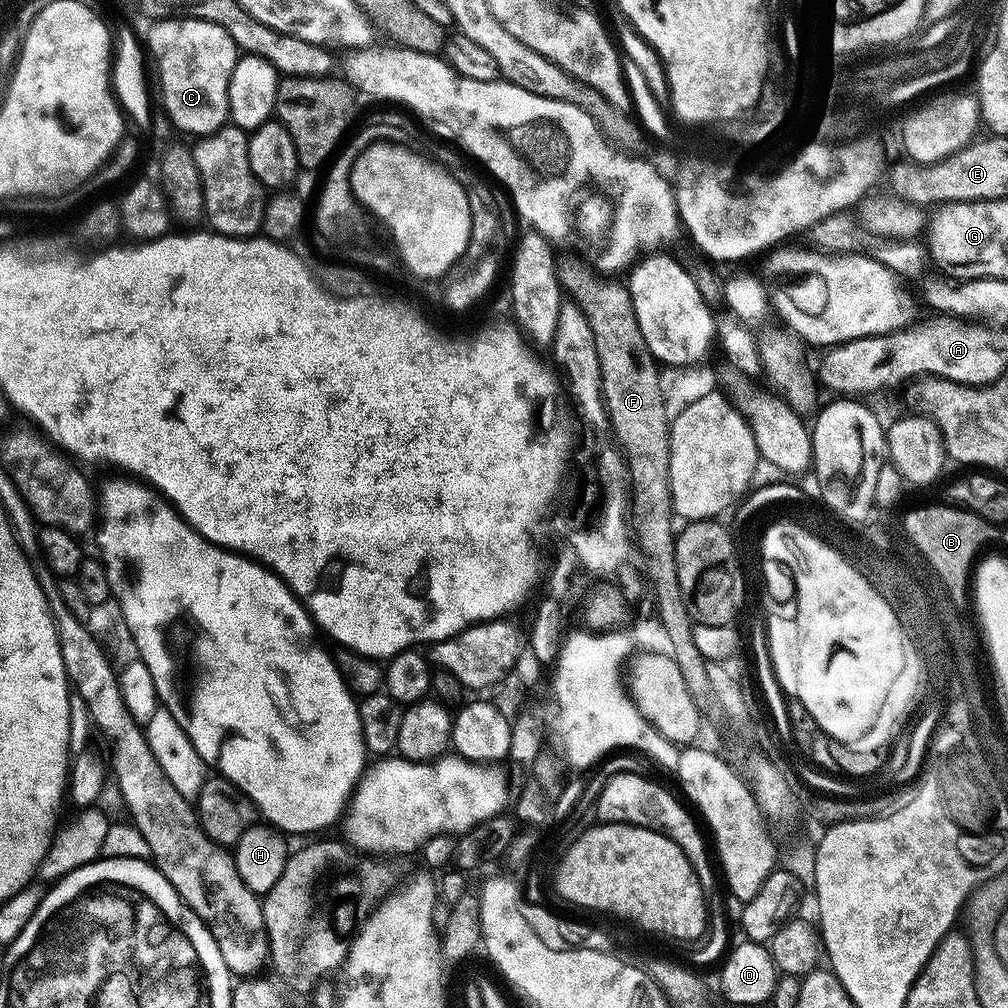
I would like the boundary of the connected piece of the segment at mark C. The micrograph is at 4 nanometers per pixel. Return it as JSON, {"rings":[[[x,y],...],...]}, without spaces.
{"rings":[[[160,18],[157,24],[148,28],[146,48],[156,59],[156,72],[160,75],[160,96],[164,99],[164,108],[168,111],[167,119],[177,129],[189,132],[192,138],[209,136],[211,132],[225,127],[229,123],[228,91],[230,90],[230,74],[234,74],[234,66],[238,59],[238,49],[234,38],[226,34],[222,26],[205,20],[191,18]]]}

